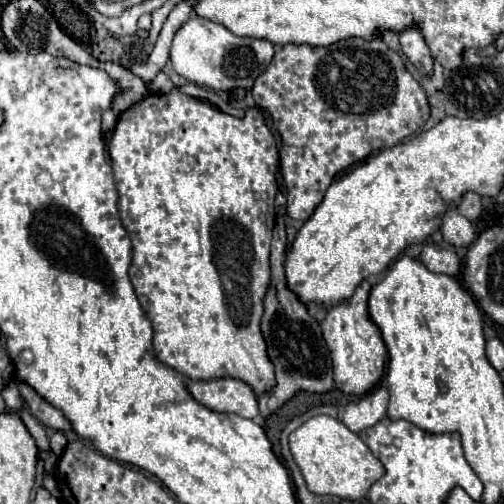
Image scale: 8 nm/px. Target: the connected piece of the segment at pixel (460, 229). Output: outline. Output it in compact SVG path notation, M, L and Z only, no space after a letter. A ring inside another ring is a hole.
M448 209L442 219L442 237L454 247L468 247L476 237L476 227L470 219L458 213L458 209Z

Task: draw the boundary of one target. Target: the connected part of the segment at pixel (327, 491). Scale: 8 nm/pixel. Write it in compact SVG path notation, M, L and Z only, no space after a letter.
M316 415L308 419L290 433L288 443L292 457L306 479L306 487L312 493L358 501L384 475L384 465L372 455L368 445L334 417Z

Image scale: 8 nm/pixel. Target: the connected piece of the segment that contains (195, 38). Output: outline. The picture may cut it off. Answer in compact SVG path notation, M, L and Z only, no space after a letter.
M192 15L176 33L174 41L172 41L172 49L170 49L170 61L172 67L178 75L182 75L184 79L200 85L200 87L210 87L216 91L230 91L230 89L252 89L254 81L266 71L268 63L274 57L274 45L264 41L264 39L248 39L248 37L238 37L234 33L230 33L224 25L214 23L210 19L202 19L198 15Z

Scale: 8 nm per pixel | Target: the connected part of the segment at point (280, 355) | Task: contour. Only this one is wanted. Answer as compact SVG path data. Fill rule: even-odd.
M278 217L274 225L274 237L272 237L272 247L270 247L270 287L264 297L264 315L262 315L262 335L266 341L266 351L268 357L274 365L276 373L276 385L262 393L258 397L260 403L260 413L268 417L274 413L278 407L282 407L292 395L298 391L308 391L308 393L326 393L334 387L334 375L332 375L332 361L330 361L330 351L322 339L322 333L316 331L318 321L308 315L306 305L302 305L292 291L286 289L286 279L284 279L284 255L286 255L286 231L284 231L284 219Z

